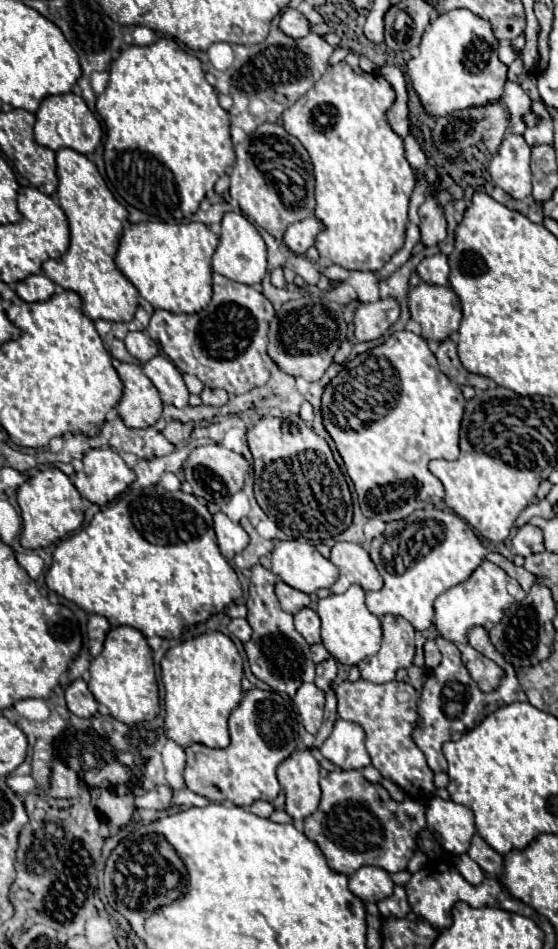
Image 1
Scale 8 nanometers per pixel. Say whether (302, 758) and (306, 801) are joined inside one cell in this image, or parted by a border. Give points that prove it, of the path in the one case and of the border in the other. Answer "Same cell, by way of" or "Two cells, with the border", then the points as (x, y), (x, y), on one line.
Same cell, by way of (305, 779)

